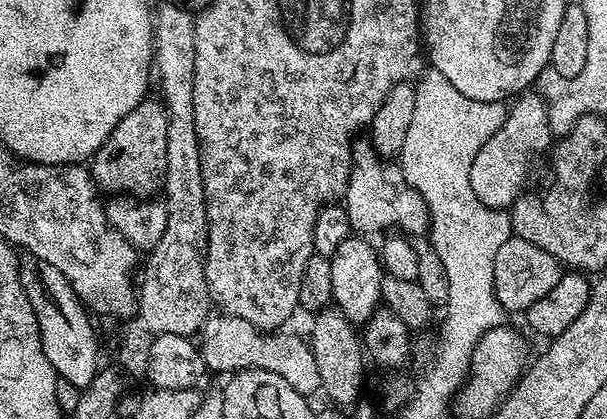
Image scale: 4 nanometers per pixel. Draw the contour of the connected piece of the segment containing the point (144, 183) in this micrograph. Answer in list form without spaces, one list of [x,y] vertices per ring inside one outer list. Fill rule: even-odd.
[[[147,97],[136,105],[116,125],[116,129],[106,138],[99,151],[92,156],[92,174],[99,188],[114,191],[110,193],[134,194],[143,187],[146,191],[154,191],[163,182],[167,174],[166,154],[168,153],[168,123],[166,104]]]

